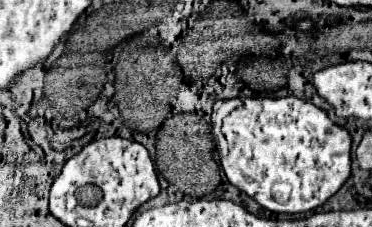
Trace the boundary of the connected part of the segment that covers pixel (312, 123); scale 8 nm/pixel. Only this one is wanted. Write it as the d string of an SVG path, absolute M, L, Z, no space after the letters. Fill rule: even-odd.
M241 97L217 101L211 127L229 183L269 211L313 211L335 195L351 175L349 131L311 101L299 97Z

